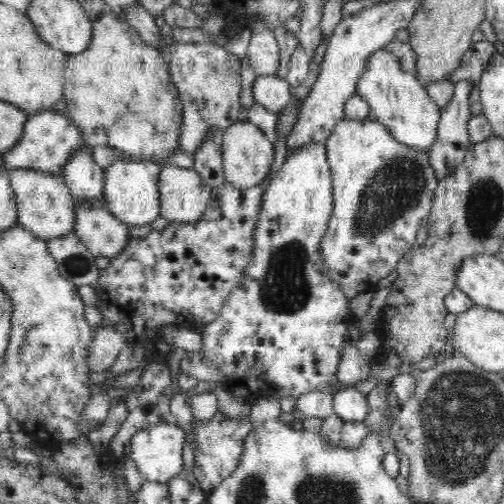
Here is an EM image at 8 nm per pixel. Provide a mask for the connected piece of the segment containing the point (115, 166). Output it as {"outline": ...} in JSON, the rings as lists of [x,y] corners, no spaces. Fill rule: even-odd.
{"outline":[[[116,160],[105,170],[103,200],[105,207],[130,228],[150,224],[161,216],[158,177],[161,165],[147,160]]]}

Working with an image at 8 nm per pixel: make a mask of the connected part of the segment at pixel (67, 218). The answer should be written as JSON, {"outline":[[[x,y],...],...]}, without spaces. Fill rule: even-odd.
{"outline":[[[12,169],[8,171],[8,178],[17,202],[18,225],[45,241],[73,232],[77,202],[60,174]]]}

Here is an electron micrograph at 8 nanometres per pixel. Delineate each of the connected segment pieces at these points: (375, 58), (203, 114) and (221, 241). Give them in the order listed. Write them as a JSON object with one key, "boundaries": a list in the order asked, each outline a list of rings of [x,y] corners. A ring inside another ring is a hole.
{"boundaries":[[[[380,49],[369,56],[366,70],[358,77],[355,94],[369,104],[369,107],[372,108],[372,114],[376,116],[376,121],[386,126],[386,129],[398,142],[420,149],[427,154],[436,140],[441,108],[430,98],[425,84],[416,75],[408,75],[405,70],[402,70],[400,62],[392,55],[392,52],[388,51],[388,49]]],[[[214,41],[205,44],[191,43],[171,47],[164,55],[169,66],[171,82],[177,88],[179,101],[182,102],[182,126],[178,136],[179,152],[195,156],[202,140],[206,140],[213,131],[226,131],[238,123],[238,114],[242,110],[240,94],[240,59],[226,51],[223,44]]],[[[266,176],[260,184],[249,189],[239,190],[230,184],[214,188],[209,205],[202,218],[196,222],[170,221],[161,231],[152,230],[144,238],[132,236],[129,238],[125,249],[110,259],[108,266],[101,269],[98,282],[92,285],[98,294],[96,304],[106,324],[96,327],[94,342],[90,344],[90,371],[94,373],[109,371],[116,364],[120,352],[127,346],[148,349],[150,358],[147,362],[152,362],[156,344],[165,340],[166,326],[176,326],[176,330],[202,333],[202,327],[208,326],[218,318],[228,296],[238,286],[242,286],[246,277],[246,266],[250,266],[250,258],[254,254],[254,228],[258,224],[264,192],[270,181]]]]}

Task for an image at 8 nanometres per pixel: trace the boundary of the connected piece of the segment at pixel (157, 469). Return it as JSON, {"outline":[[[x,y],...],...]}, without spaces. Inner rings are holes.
{"outline":[[[173,421],[160,423],[136,432],[131,438],[131,458],[136,463],[138,471],[147,479],[160,483],[170,482],[172,478],[182,476],[182,445],[186,433]]]}

